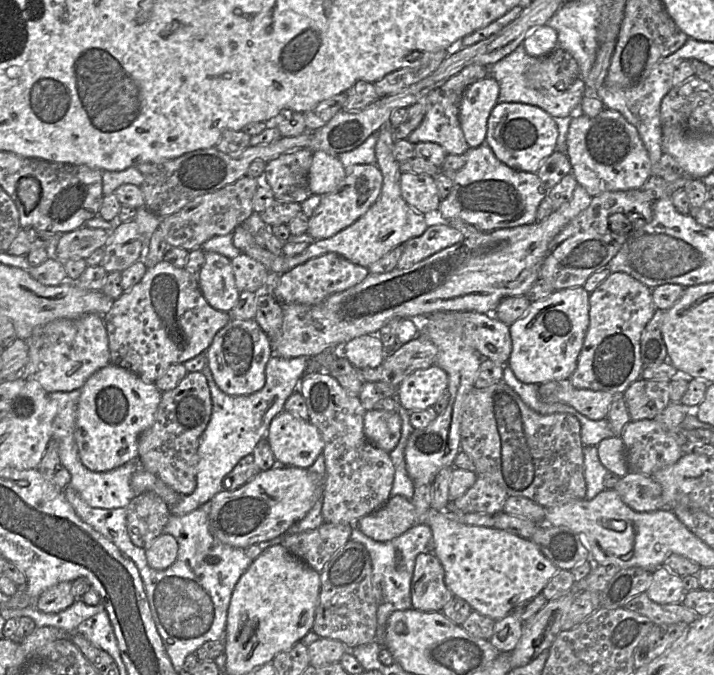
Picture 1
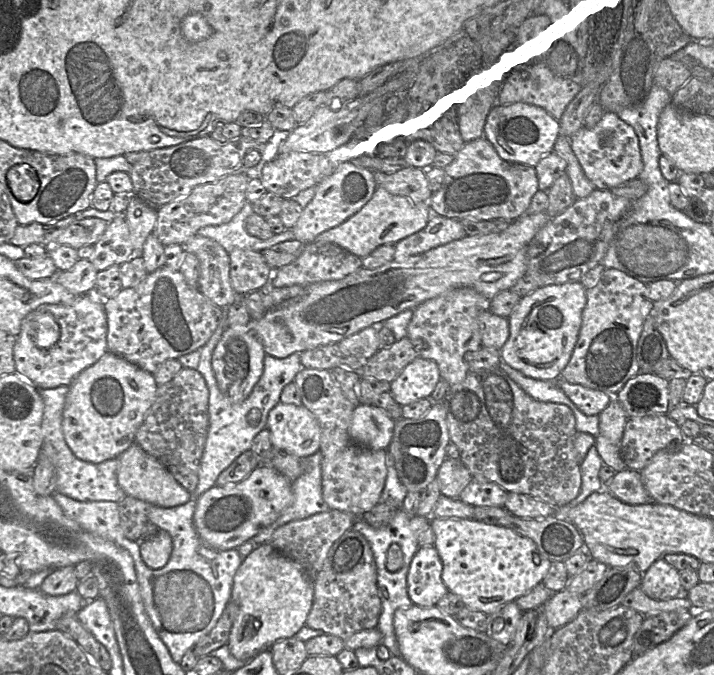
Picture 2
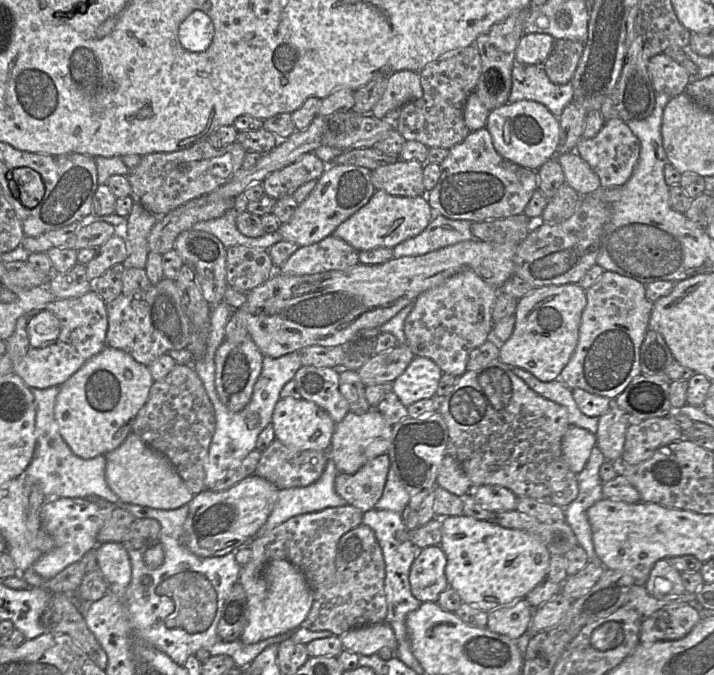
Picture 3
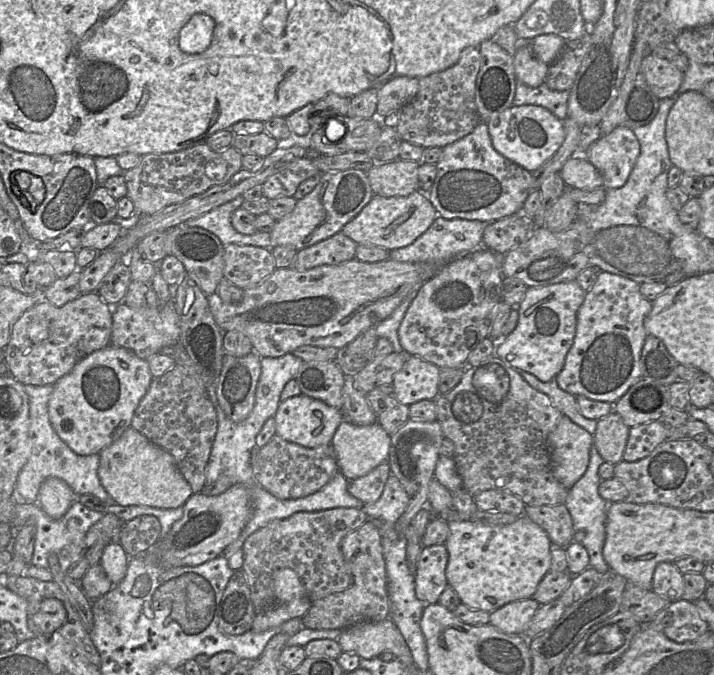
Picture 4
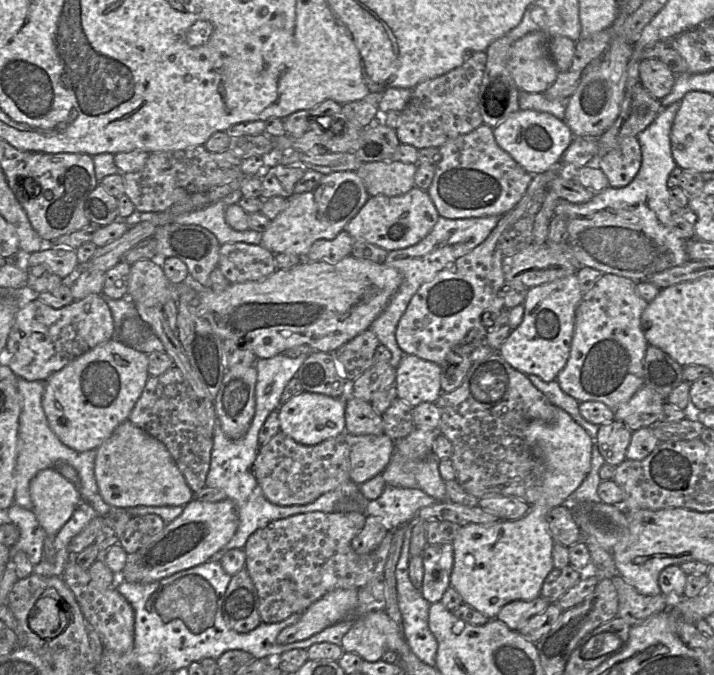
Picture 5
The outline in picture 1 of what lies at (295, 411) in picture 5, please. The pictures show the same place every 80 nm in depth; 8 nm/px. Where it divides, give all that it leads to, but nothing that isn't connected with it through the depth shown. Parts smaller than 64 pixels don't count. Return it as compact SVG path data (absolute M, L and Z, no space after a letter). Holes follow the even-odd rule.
M284 410L271 420L265 438L276 465L309 468L324 447L316 426Z

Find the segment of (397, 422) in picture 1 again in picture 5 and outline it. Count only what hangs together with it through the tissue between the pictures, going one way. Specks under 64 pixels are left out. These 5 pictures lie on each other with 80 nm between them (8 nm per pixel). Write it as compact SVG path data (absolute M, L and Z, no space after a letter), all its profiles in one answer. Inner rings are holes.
M344 433L350 448L350 480L360 485L382 474L395 451L395 442L387 435Z

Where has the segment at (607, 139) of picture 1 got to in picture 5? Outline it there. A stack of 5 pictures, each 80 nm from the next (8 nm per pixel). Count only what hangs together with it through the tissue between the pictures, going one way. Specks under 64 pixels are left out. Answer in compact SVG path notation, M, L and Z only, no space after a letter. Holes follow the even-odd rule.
M636 136L624 138L620 144L595 163L607 176L609 186L624 187L638 173L642 162L640 143Z

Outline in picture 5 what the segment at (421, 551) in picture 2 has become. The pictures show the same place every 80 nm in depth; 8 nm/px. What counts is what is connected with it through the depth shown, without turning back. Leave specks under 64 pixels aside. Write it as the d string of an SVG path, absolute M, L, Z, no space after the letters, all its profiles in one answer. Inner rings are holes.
M452 543L427 545L422 553L423 583L421 595L429 603L437 603L450 587L454 562Z

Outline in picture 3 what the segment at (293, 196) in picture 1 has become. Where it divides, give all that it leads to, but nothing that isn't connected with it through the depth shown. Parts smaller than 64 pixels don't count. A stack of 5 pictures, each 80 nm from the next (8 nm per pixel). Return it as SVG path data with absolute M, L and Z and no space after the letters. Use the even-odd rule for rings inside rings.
M313 152L303 154L294 163L272 172L265 178L265 193L276 200L292 196L300 186L311 180L318 180L327 167Z

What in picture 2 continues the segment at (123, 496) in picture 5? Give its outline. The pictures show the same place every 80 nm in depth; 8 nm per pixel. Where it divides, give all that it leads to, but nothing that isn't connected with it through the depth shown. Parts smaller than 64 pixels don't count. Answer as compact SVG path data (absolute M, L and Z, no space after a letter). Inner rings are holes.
M136 442L117 459L119 461L118 484L127 496L163 508L180 506L192 499L192 494L179 484L171 472L155 457L146 453Z

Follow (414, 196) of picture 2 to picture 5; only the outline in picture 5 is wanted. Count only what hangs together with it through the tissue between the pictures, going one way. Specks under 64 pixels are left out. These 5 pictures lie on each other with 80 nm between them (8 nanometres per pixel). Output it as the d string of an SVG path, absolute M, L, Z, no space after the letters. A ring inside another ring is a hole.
M397 160L365 162L356 173L369 196L400 196L415 187L417 164Z

